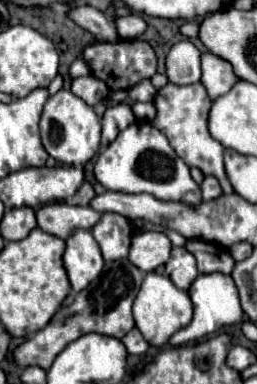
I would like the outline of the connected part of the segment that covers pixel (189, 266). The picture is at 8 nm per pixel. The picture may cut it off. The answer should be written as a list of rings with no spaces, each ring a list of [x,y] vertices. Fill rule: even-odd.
[[[173,247],[171,257],[167,261],[167,275],[179,289],[189,289],[191,283],[197,279],[197,263],[195,257],[185,247]]]

